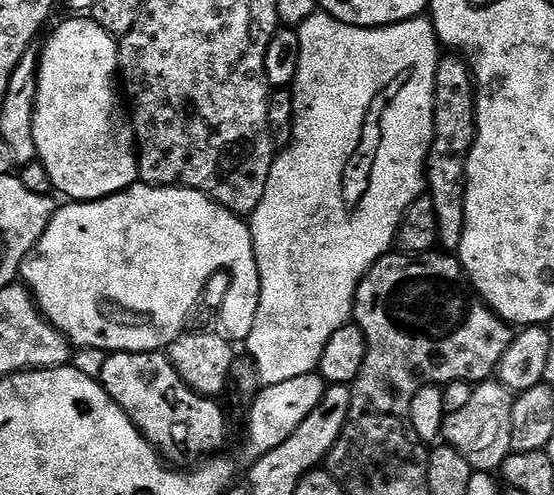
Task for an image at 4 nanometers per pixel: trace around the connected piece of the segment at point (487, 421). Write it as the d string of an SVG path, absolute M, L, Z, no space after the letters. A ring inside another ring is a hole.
M486 381L474 386L471 401L467 401L467 405L459 409L459 413L447 416L443 428L444 442L455 448L471 464L474 472L496 472L513 451L511 429L514 398L514 392L507 390L501 383Z

